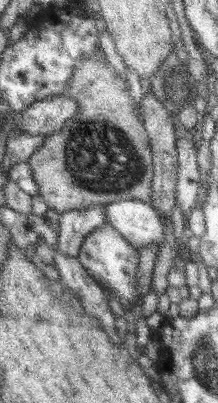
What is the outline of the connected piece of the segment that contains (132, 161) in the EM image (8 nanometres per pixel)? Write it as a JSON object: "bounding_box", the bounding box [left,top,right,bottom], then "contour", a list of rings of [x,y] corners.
{"bounding_box":[27,48,154,213],"contour":[[[102,48],[78,61],[69,85],[59,95],[74,99],[78,105],[77,113],[65,121],[61,131],[44,136],[41,147],[37,147],[27,161],[38,194],[48,209],[62,213],[91,205],[108,204],[113,200],[141,200],[150,204],[154,176],[152,147],[142,124],[141,109],[131,99],[129,85],[106,60]]]}

